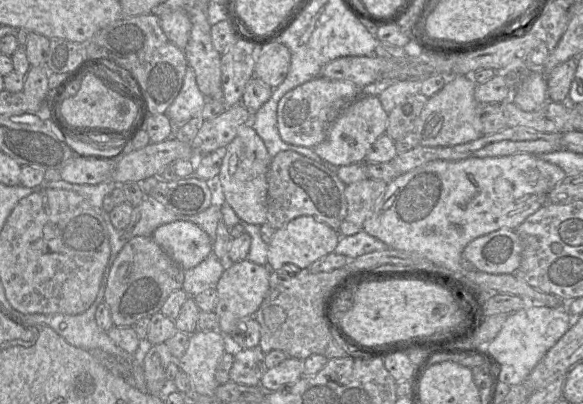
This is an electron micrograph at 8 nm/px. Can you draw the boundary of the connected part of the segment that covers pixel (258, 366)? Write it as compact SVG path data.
M259 346L243 348L234 356L230 380L239 384L258 386L265 371L265 353Z

